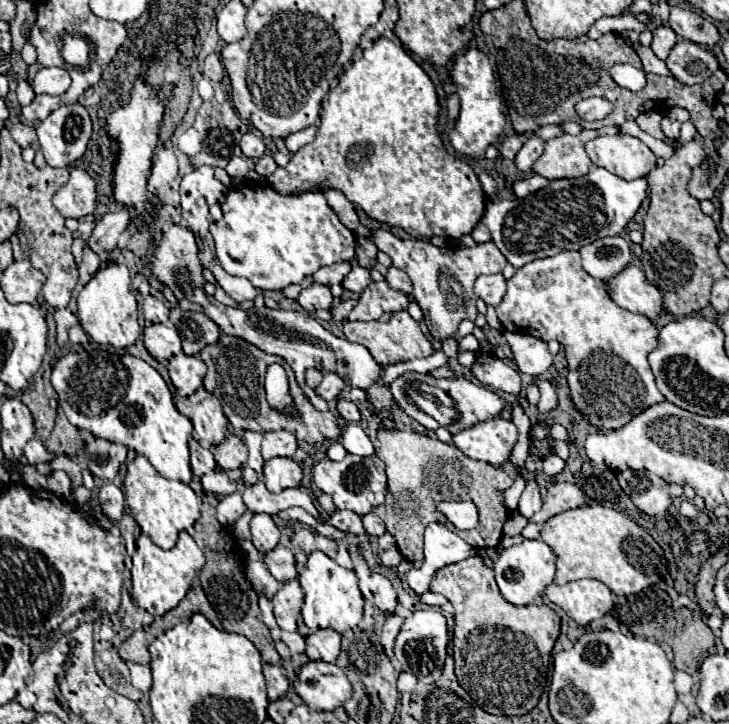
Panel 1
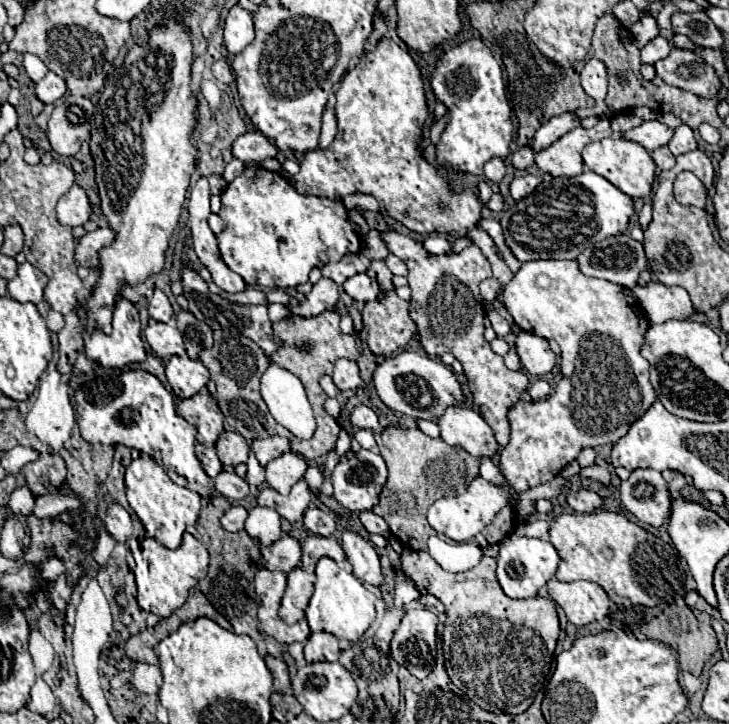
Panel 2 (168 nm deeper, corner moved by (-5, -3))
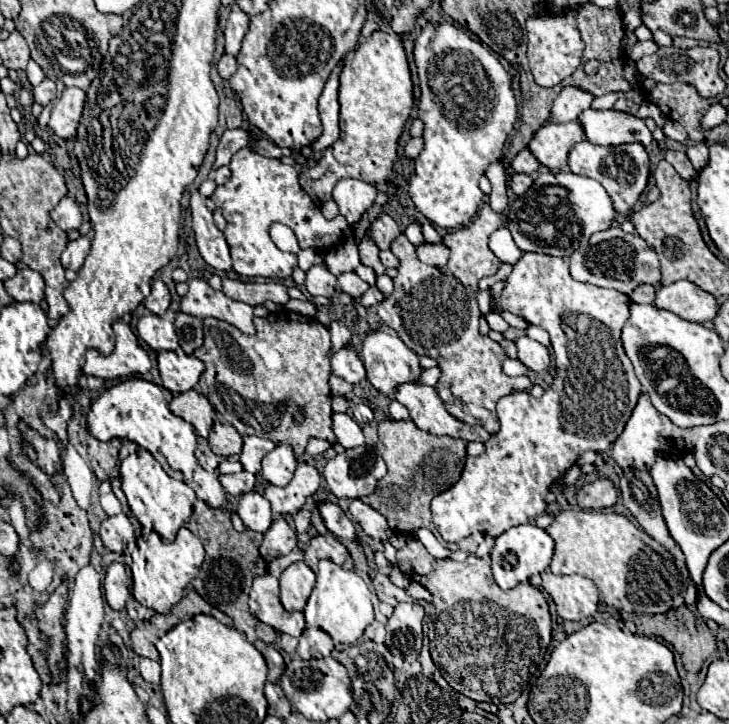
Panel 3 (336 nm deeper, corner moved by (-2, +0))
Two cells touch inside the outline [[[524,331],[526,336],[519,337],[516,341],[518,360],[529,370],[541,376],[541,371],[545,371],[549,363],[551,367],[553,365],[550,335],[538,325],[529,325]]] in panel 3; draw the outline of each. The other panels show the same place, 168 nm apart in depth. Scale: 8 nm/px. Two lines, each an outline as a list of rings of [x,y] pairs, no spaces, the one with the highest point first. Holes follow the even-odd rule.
[[[529,325],[524,331],[527,337],[538,341],[538,343],[541,343],[544,347],[547,347],[552,353],[553,349],[550,341],[550,335],[542,327],[539,327],[538,325]]]
[[[527,336],[519,337],[516,341],[518,350],[518,360],[523,363],[529,370],[541,376],[541,371],[545,371],[553,365],[553,354],[547,347],[544,347],[538,341]]]

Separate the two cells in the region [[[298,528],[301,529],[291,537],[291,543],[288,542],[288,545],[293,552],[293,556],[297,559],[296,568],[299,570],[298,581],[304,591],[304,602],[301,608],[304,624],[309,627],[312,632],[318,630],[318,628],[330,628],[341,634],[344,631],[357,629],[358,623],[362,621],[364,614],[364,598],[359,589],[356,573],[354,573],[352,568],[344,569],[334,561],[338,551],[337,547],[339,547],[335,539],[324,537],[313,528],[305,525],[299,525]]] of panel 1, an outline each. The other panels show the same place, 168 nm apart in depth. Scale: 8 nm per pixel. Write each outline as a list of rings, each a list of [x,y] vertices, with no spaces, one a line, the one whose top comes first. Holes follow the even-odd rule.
[[[299,525],[299,531],[291,537],[291,543],[288,542],[293,556],[295,556],[296,568],[302,570],[304,568],[305,562],[307,562],[308,556],[312,551],[322,551],[330,559],[335,559],[337,555],[337,541],[335,539],[329,539],[329,537],[324,537],[317,533],[313,528],[305,525]]]
[[[312,551],[304,568],[298,572],[298,581],[304,591],[301,608],[304,624],[312,630],[330,628],[337,633],[357,629],[362,621],[364,598],[352,568],[344,569],[322,551]]]

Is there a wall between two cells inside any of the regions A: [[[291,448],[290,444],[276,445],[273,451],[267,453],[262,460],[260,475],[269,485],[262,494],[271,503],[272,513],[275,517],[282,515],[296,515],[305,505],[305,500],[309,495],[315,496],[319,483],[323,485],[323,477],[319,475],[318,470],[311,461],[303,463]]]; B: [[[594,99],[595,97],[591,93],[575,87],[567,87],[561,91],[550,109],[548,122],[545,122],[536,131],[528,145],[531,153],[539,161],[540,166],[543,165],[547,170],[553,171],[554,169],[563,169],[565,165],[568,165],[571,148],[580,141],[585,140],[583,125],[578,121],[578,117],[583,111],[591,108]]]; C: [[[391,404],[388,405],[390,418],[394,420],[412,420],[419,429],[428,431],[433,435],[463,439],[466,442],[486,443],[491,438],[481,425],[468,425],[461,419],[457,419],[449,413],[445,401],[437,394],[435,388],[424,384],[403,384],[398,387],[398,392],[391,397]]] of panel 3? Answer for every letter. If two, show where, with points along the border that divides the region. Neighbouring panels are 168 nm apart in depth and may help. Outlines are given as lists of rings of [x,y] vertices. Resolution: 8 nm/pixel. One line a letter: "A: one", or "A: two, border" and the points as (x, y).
A: two, border (299, 459), (289, 482), (284, 486), (269, 484)
B: two, border (577, 120), (568, 120), (559, 124), (547, 122)
C: two, border (393, 398), (406, 408), (411, 419)

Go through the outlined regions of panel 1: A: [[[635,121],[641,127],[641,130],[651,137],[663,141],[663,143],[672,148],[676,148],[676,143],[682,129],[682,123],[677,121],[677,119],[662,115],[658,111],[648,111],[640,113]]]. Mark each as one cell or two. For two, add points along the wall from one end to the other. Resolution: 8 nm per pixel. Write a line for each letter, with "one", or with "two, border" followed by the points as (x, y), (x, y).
A: two, border (663, 115), (660, 120), (661, 131), (667, 137), (677, 139)

